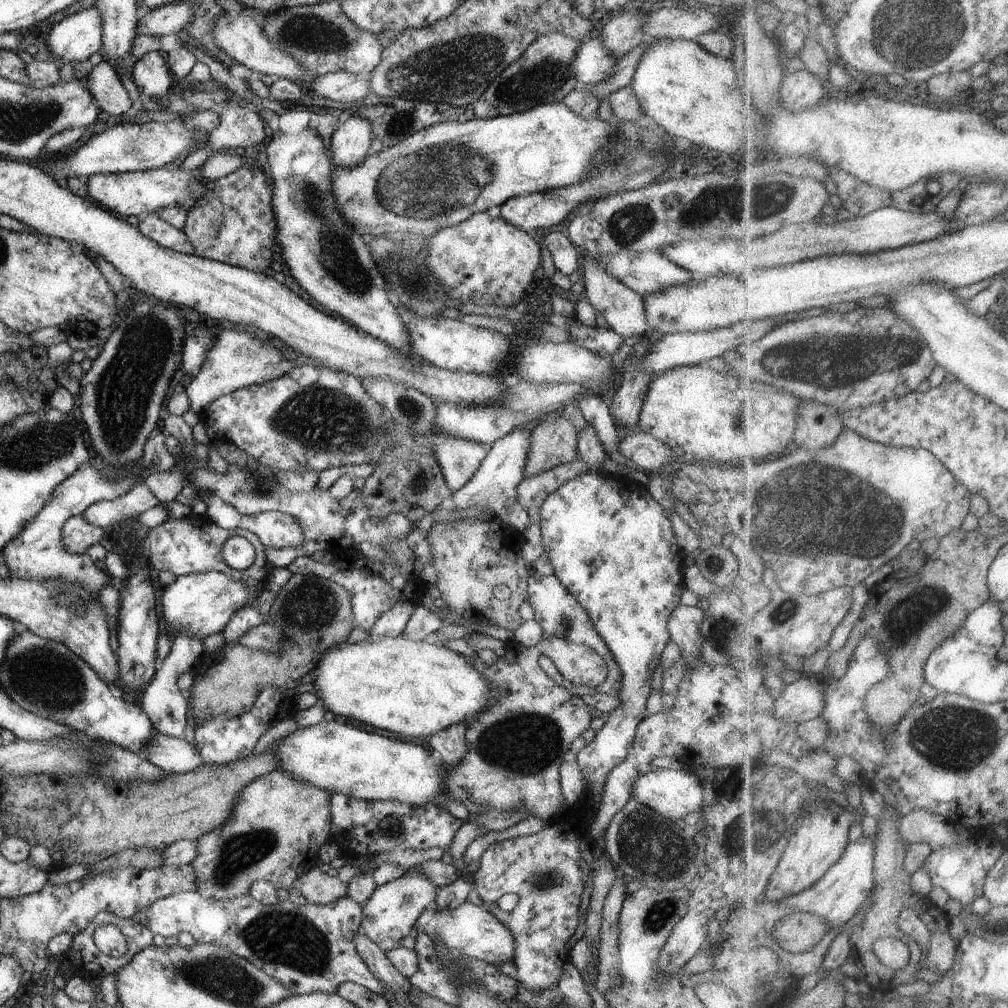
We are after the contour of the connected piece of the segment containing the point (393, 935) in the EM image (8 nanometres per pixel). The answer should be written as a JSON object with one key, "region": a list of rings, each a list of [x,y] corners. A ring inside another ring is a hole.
{"region":[[[410,870],[388,884],[378,885],[372,896],[364,902],[362,933],[378,944],[384,952],[401,947],[402,940],[409,936],[412,928],[416,926],[420,914],[433,907],[437,888],[428,876],[418,870]]]}

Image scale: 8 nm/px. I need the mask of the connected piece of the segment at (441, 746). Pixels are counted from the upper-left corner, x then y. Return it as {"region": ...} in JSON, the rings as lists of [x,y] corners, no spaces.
{"region":[[[460,722],[460,724],[454,724],[450,728],[436,732],[434,736],[427,738],[430,750],[439,756],[446,765],[458,766],[468,752],[466,730],[466,724]]]}

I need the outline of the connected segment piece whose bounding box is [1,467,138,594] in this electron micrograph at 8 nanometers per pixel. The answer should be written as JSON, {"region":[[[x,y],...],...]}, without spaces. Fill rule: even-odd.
{"region":[[[90,467],[84,470],[78,469],[76,470],[76,472],[74,472],[74,474],[72,474],[72,476],[68,476],[68,478],[66,478],[66,480],[64,480],[62,484],[58,484],[58,487],[52,490],[52,496],[48,498],[48,502],[44,504],[44,508],[42,508],[42,510],[40,510],[40,512],[38,512],[38,514],[36,514],[36,516],[34,516],[32,520],[30,520],[24,526],[24,529],[21,530],[18,536],[16,536],[13,540],[10,540],[6,544],[6,546],[2,548],[1,554],[2,556],[4,556],[4,560],[6,560],[6,566],[8,566],[8,572],[10,574],[10,577],[15,577],[18,579],[33,579],[33,580],[63,580],[64,584],[68,584],[68,582],[70,582],[70,584],[78,584],[78,586],[82,586],[82,588],[84,588],[84,590],[88,590],[90,594],[96,594],[96,592],[98,592],[98,590],[100,590],[102,586],[108,586],[108,584],[110,584],[110,578],[108,578],[108,576],[106,576],[106,574],[104,574],[104,572],[102,572],[102,570],[100,570],[100,568],[98,568],[98,566],[94,564],[92,558],[90,558],[87,552],[84,552],[84,554],[72,554],[72,552],[68,552],[68,550],[64,548],[64,544],[62,544],[62,526],[64,526],[64,522],[66,522],[68,518],[72,518],[72,516],[78,516],[78,514],[83,514],[86,511],[86,508],[88,508],[88,506],[92,506],[94,502],[112,501],[130,492],[130,490],[134,488],[135,485],[134,480],[136,480],[136,482],[138,483],[137,481],[138,476],[136,476],[136,479],[134,479],[134,474],[129,473],[128,472],[129,470],[130,468],[122,470],[120,476],[116,480],[109,480],[113,478],[108,478],[106,475],[103,475],[102,472],[96,470],[96,468]]]}

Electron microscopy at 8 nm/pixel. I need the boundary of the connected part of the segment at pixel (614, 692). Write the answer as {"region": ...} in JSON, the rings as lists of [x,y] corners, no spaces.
{"region":[[[538,573],[532,574],[527,581],[528,584],[528,596],[526,601],[530,602],[530,606],[534,609],[534,619],[543,631],[544,640],[550,640],[550,638],[562,638],[566,641],[585,645],[587,648],[594,650],[597,654],[600,654],[607,665],[607,678],[594,688],[586,687],[585,685],[574,685],[572,682],[567,681],[560,671],[554,666],[554,663],[546,655],[539,657],[538,664],[543,669],[545,674],[548,674],[555,684],[558,684],[561,688],[566,688],[569,694],[576,697],[584,697],[586,694],[603,693],[610,697],[618,697],[620,690],[622,690],[622,672],[620,672],[620,666],[616,664],[608,644],[602,640],[602,636],[596,632],[588,612],[582,608],[582,604],[576,600],[576,596],[572,596],[564,586],[562,582],[558,581],[555,575],[541,576]]]}

